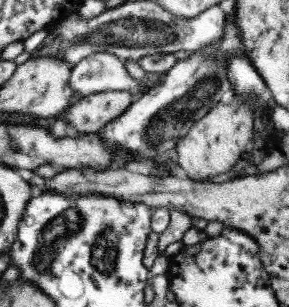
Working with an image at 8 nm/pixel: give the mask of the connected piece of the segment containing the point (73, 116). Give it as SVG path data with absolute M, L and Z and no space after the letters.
M126 91L93 92L76 98L67 106L61 119L78 133L98 133L106 123L118 117L133 101Z

